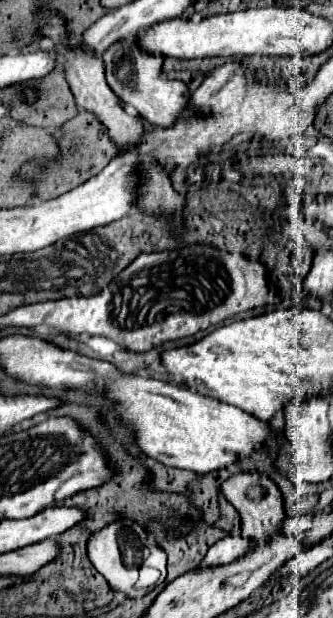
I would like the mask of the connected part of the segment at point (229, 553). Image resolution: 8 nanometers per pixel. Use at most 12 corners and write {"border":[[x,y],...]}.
{"border":[[241,536],[223,538],[209,548],[199,568],[231,564],[245,556]]}

